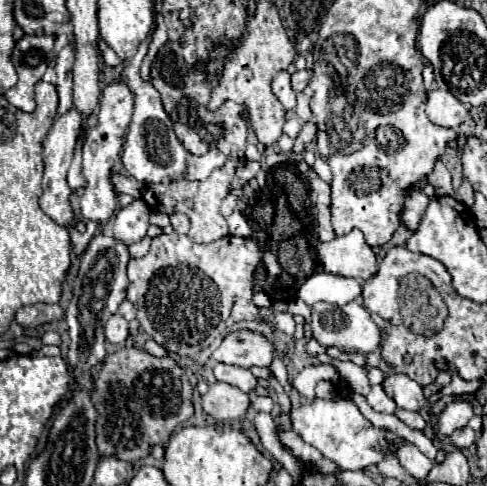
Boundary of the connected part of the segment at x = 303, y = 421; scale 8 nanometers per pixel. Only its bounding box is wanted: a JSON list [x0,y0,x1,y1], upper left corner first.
[291,391,398,469]

